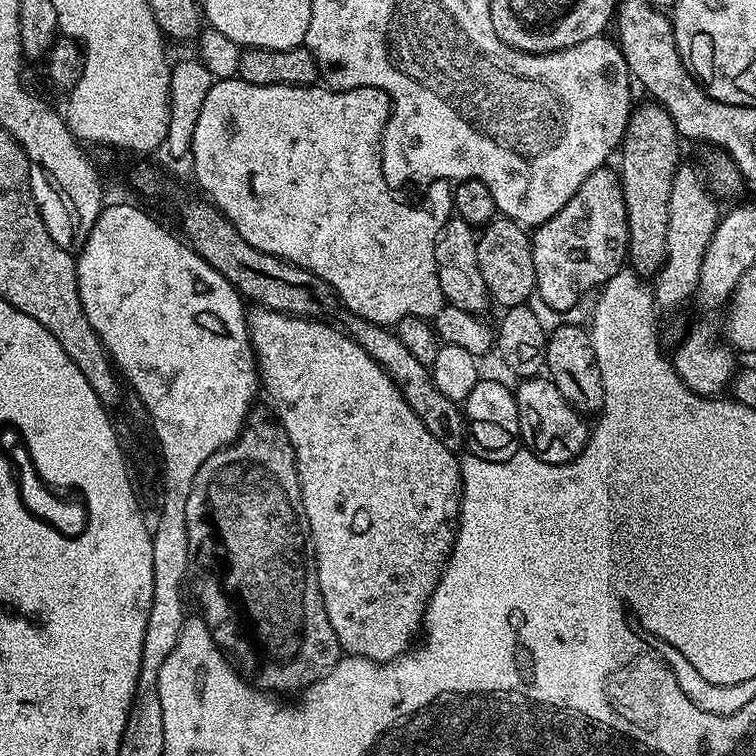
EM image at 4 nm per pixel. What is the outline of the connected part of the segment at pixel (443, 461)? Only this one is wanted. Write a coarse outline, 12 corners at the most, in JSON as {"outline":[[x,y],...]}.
{"outline":[[259,306],[326,618],[421,635],[457,453],[347,331]]}

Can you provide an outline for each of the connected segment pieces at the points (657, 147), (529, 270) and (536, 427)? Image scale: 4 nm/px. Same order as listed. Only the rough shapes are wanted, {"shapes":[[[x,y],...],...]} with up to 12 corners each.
{"shapes":[[[640,105],[620,141],[630,268],[664,264],[682,138],[663,107]],[[497,215],[476,245],[489,297],[504,310],[536,292],[532,238]],[[543,375],[515,393],[523,447],[547,464],[582,454],[587,419]]]}

